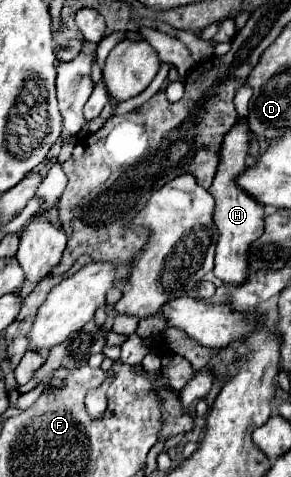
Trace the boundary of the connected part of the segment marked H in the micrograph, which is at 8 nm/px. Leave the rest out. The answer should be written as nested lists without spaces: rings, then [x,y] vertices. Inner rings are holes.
[[[243,119],[243,121],[237,121],[237,125],[233,125],[225,133],[217,173],[209,187],[209,193],[215,199],[213,221],[219,229],[213,273],[223,283],[231,283],[231,285],[233,283],[239,285],[245,281],[245,277],[247,277],[247,249],[249,249],[251,241],[255,241],[255,237],[259,237],[263,233],[263,215],[265,215],[263,205],[235,183],[237,177],[243,175],[243,171],[247,171],[245,159],[249,155],[249,149],[251,149],[251,129],[249,129],[247,119]]]

